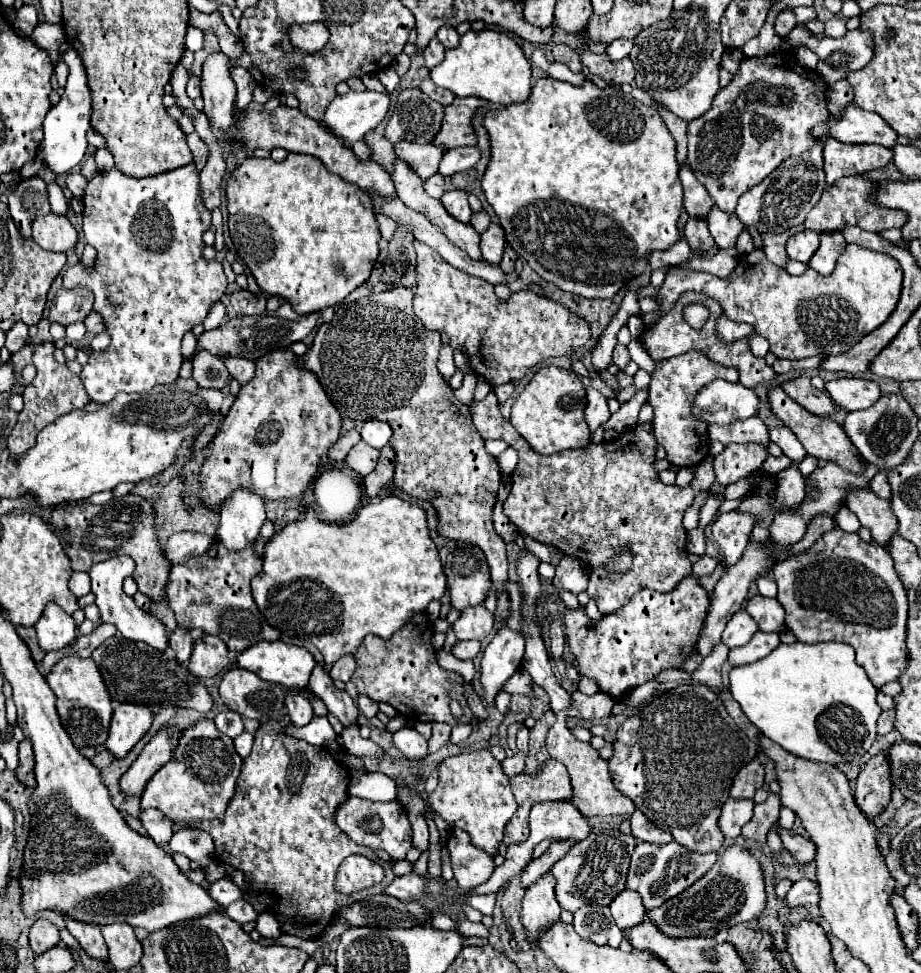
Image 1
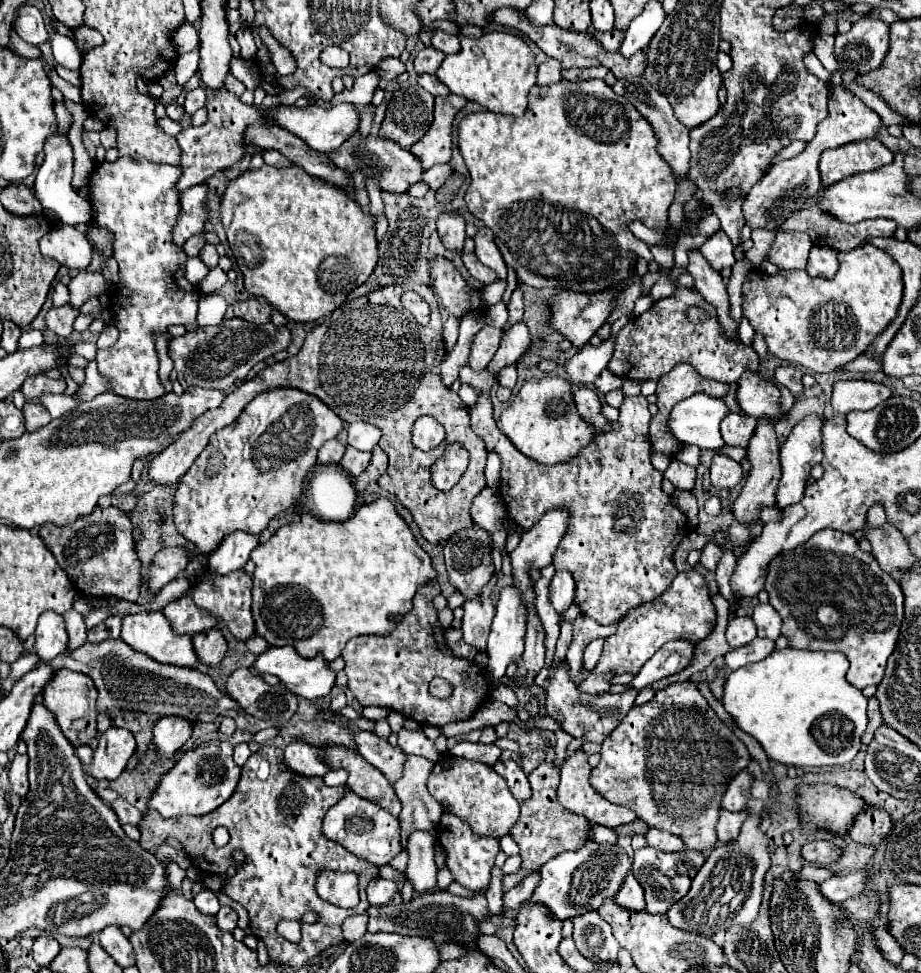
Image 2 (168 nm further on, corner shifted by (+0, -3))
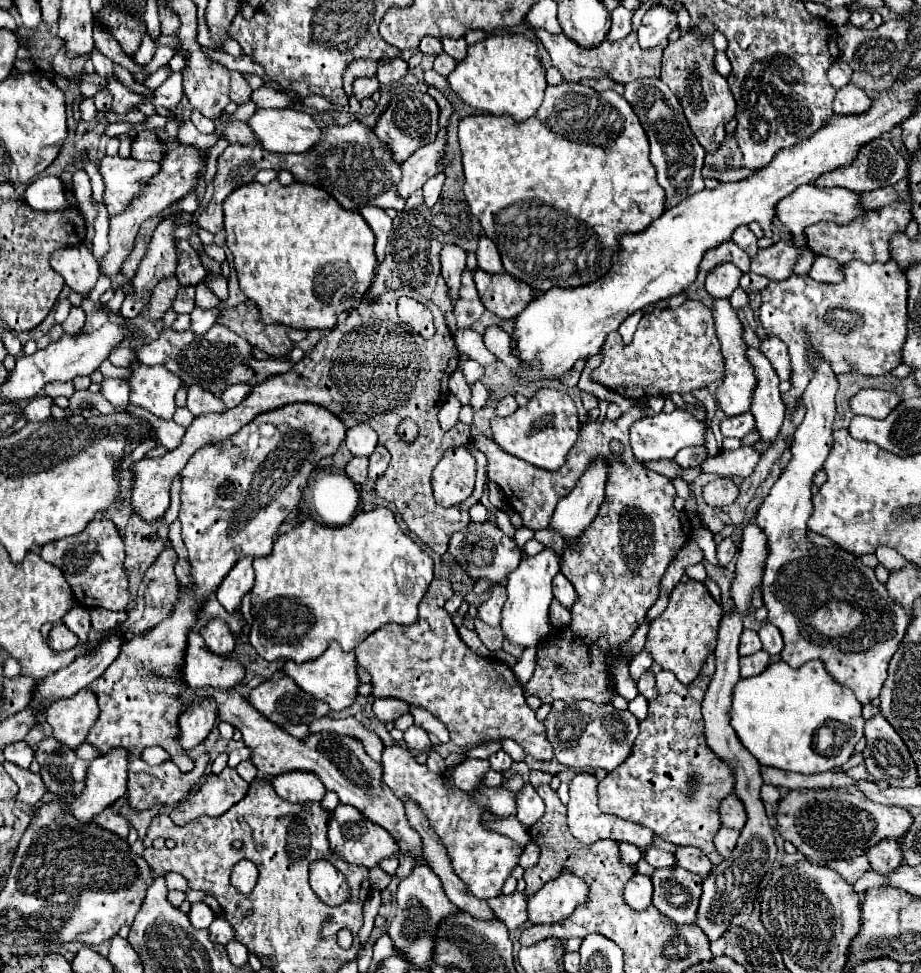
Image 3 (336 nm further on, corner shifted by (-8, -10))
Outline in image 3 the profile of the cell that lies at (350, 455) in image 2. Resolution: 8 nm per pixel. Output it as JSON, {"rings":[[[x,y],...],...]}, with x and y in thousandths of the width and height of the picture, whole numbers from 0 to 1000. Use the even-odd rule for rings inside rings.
{"rings":[[[391,469],[382,471],[374,481],[374,485],[380,489],[380,493],[384,497],[395,497],[397,495],[397,483],[400,483],[400,471],[391,471]]]}

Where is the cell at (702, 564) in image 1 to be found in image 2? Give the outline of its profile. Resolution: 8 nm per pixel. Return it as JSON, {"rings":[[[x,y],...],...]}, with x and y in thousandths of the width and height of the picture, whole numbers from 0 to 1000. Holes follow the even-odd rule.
{"rings":[[[769,558],[769,560],[762,564],[760,579],[762,579],[769,587],[775,587],[775,585],[777,585],[777,579],[782,577],[782,572],[784,572],[784,564],[782,564],[777,558]]]}

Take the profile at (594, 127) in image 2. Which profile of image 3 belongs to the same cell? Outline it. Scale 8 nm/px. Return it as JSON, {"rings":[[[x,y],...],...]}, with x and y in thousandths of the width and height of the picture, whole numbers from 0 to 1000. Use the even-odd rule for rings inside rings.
{"rings":[[[610,84],[606,88],[595,88],[588,109],[571,125],[560,125],[554,119],[536,119],[536,117],[534,119],[530,119],[530,117],[508,119],[508,121],[499,123],[497,142],[499,142],[499,152],[502,152],[504,181],[506,181],[504,199],[510,210],[510,216],[521,226],[526,240],[541,253],[547,277],[554,284],[578,294],[582,298],[582,302],[588,302],[588,300],[597,298],[599,294],[625,296],[625,294],[634,294],[634,292],[651,288],[662,277],[664,263],[673,257],[671,255],[673,243],[680,238],[697,238],[710,224],[714,224],[714,220],[719,220],[723,216],[723,199],[721,199],[719,191],[712,187],[712,173],[706,166],[704,140],[701,140],[699,132],[695,129],[693,119],[688,117],[686,109],[680,105],[678,99],[669,97],[667,92],[647,95],[645,90],[632,88],[628,84]]]}

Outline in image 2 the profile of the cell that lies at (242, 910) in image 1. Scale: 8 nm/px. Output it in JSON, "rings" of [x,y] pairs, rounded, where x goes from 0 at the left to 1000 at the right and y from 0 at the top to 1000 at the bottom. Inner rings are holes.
{"rings":[[[239,932],[239,936],[235,938],[235,951],[241,957],[254,957],[256,955],[256,949],[258,949],[256,936],[250,934],[250,932]]]}

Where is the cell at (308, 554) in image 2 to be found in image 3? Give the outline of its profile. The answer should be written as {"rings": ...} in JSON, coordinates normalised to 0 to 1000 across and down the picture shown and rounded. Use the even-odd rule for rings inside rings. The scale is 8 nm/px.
{"rings":[[[410,520],[402,526],[391,526],[391,528],[387,528],[387,532],[380,539],[369,541],[369,543],[356,543],[347,536],[330,534],[326,541],[306,549],[298,557],[295,569],[284,571],[284,573],[276,573],[276,586],[278,586],[278,598],[276,598],[276,604],[274,604],[274,635],[276,635],[276,639],[274,639],[274,647],[271,647],[271,662],[291,680],[295,680],[295,678],[319,678],[324,682],[350,674],[356,668],[356,662],[360,658],[365,658],[371,664],[374,670],[382,670],[393,658],[397,658],[402,652],[406,652],[417,641],[450,641],[454,637],[454,619],[458,617],[467,598],[471,596],[469,573],[445,551],[441,551],[434,545],[434,541],[430,539],[428,526],[423,522],[417,522],[417,520]]]}

